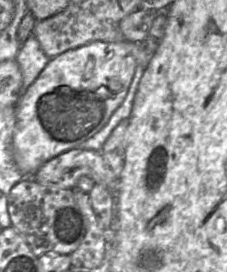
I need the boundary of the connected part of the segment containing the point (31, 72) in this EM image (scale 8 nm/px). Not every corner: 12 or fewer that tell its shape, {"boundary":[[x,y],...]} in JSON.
{"boundary":[[32,34],[17,61],[23,82],[21,96],[45,68],[45,55]]}

